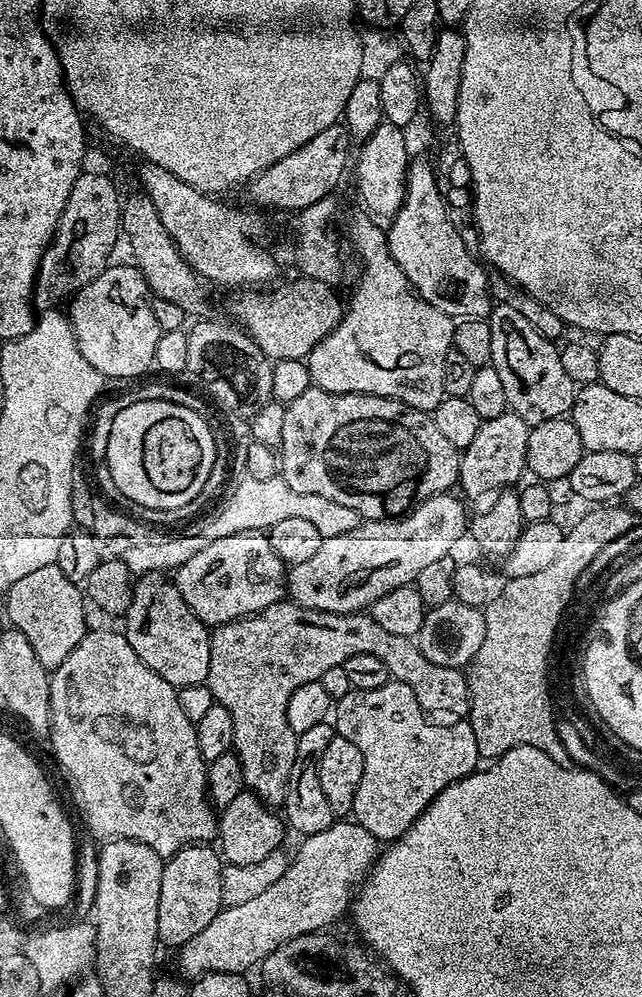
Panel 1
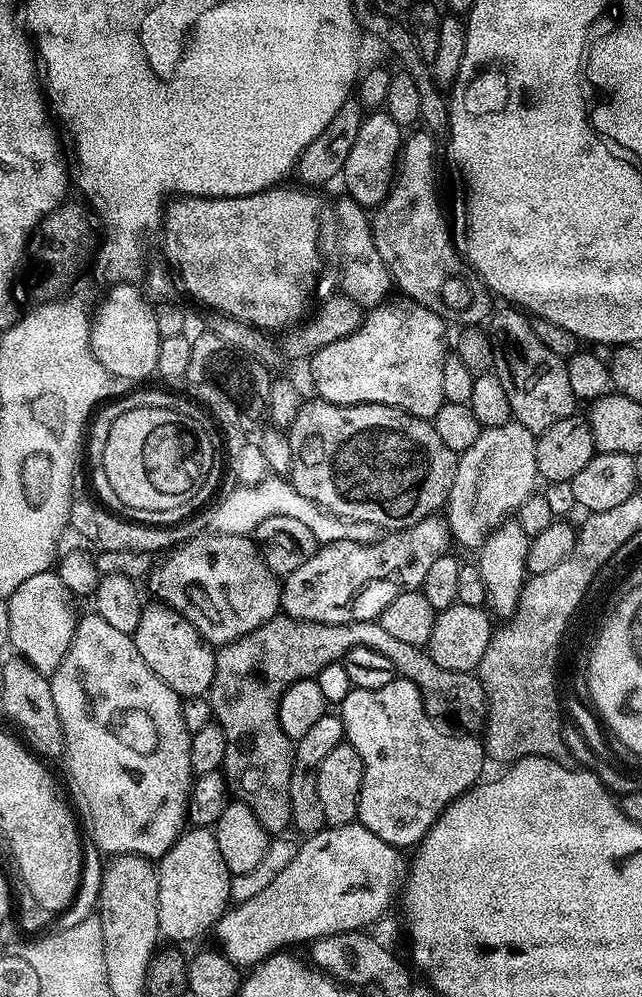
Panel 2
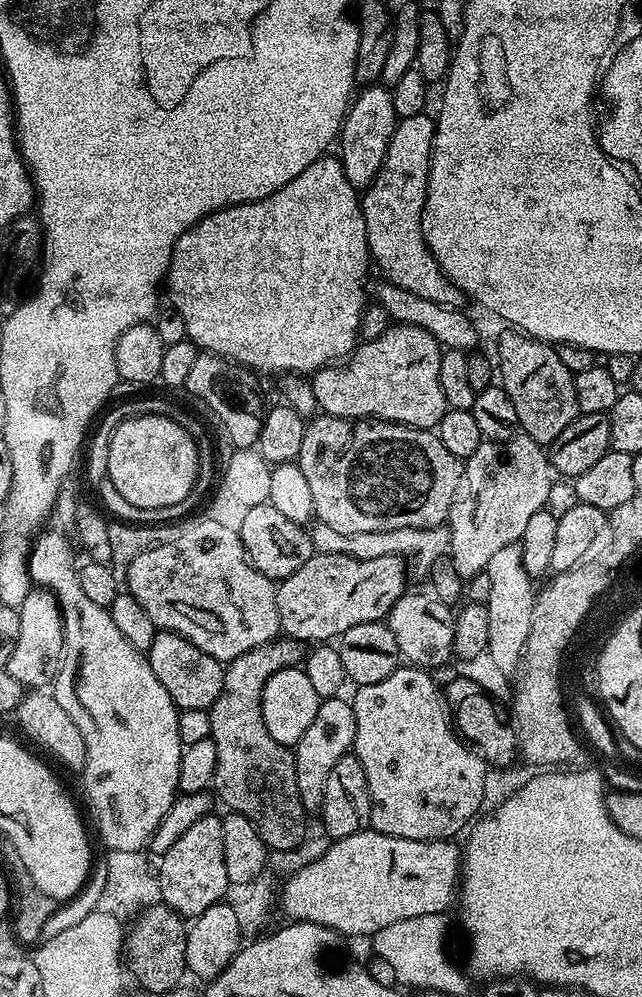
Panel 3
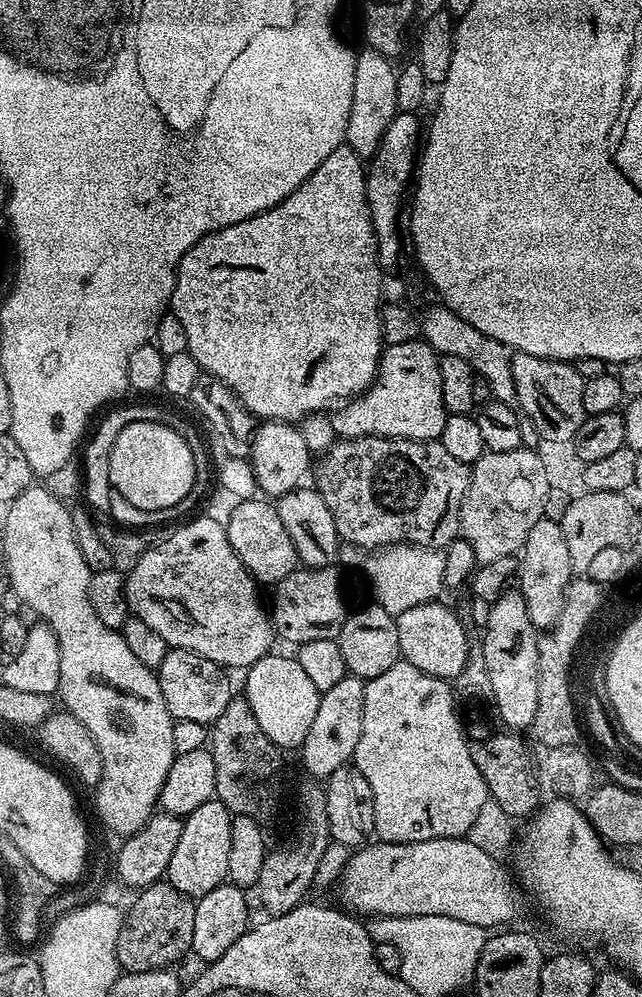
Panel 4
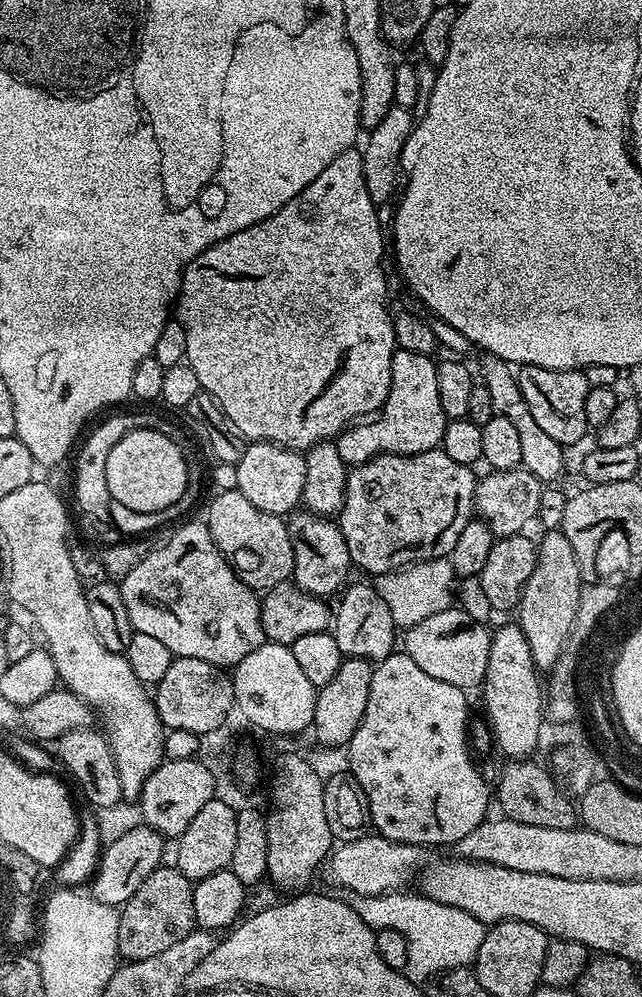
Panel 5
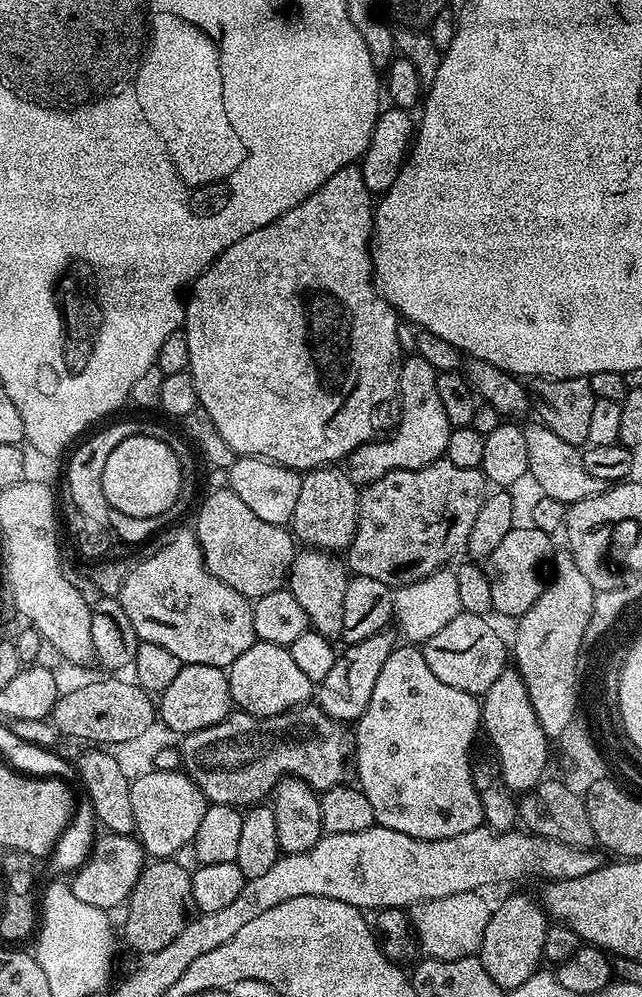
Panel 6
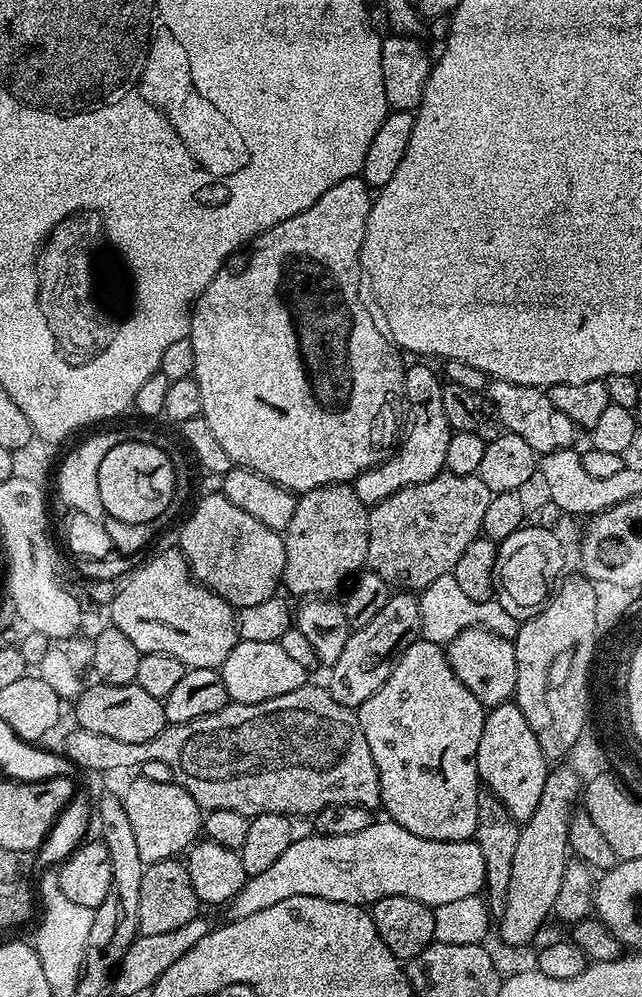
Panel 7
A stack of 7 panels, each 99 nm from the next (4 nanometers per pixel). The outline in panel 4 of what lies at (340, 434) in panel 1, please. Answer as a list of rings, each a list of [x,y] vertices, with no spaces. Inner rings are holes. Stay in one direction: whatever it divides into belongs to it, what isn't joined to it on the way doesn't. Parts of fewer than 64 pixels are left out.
[[[359,436],[353,440],[343,438],[337,439],[336,443],[327,449],[328,452],[320,461],[315,461],[314,476],[316,472],[316,483],[314,488],[320,492],[322,498],[329,507],[330,514],[333,515],[339,539],[345,544],[353,544],[359,548],[375,550],[377,548],[387,548],[390,544],[417,544],[427,548],[445,549],[453,540],[457,539],[460,532],[459,512],[462,510],[464,496],[467,494],[468,481],[470,475],[469,465],[458,462],[446,451],[446,446],[442,446],[439,440],[399,440],[389,436]]]

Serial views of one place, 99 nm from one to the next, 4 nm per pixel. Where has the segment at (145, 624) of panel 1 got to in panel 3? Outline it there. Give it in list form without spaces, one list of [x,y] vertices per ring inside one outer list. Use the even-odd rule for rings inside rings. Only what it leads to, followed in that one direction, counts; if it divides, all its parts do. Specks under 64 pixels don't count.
[[[157,631],[146,655],[150,670],[154,670],[154,678],[158,678],[162,686],[166,686],[166,694],[170,694],[177,709],[209,709],[218,698],[218,694],[222,694],[225,665],[221,661],[210,658],[210,654],[195,648],[176,632]]]

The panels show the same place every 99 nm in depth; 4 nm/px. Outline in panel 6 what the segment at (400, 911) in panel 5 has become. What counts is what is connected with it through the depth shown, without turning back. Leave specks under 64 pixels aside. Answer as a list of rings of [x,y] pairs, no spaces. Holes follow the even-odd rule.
[[[477,891],[463,892],[462,894],[448,895],[442,899],[424,900],[422,903],[412,905],[408,913],[413,931],[416,933],[417,945],[429,959],[453,960],[479,953],[482,937],[491,916],[490,904],[487,904],[481,896],[483,895]]]

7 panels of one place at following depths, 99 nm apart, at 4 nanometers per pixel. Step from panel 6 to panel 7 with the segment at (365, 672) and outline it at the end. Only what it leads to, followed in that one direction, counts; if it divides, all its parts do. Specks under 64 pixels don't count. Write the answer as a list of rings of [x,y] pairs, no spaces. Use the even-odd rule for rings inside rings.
[[[400,590],[389,595],[386,606],[382,606],[382,610],[378,610],[378,614],[374,614],[374,618],[366,622],[366,626],[351,633],[342,654],[327,673],[329,676],[326,687],[334,702],[342,702],[342,706],[353,710],[359,709],[360,704],[366,702],[370,694],[377,692],[382,682],[386,682],[386,678],[390,678],[396,657],[419,639],[419,599],[408,590]]]

